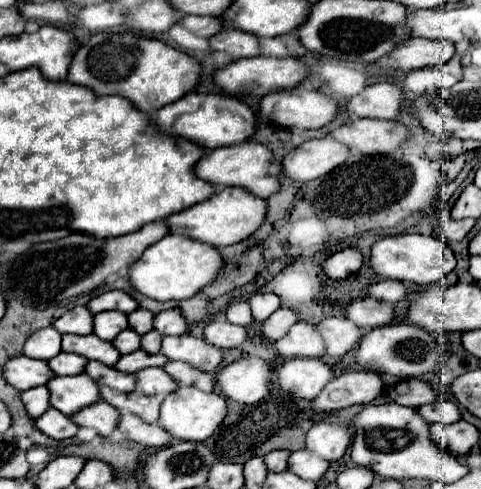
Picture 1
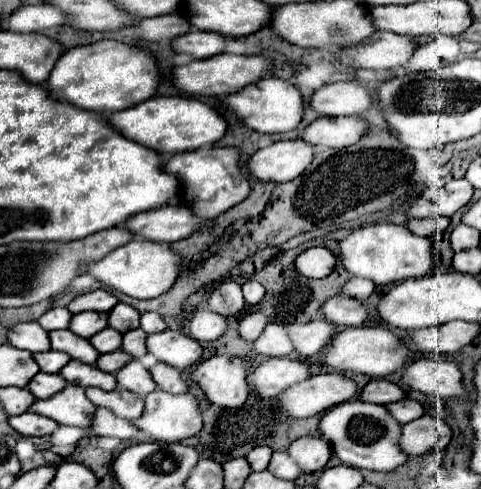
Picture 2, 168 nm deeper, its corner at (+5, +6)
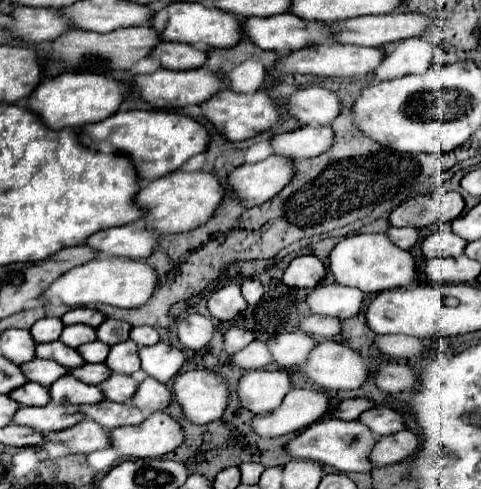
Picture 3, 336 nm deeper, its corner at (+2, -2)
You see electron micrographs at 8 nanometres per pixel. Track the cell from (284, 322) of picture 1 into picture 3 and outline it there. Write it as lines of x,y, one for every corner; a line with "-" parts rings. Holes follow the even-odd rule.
230,328
230,330
224,334
224,344
226,344
226,352
228,352
228,354
240,352
240,350
246,348
252,340
256,340
254,332
242,330
242,328

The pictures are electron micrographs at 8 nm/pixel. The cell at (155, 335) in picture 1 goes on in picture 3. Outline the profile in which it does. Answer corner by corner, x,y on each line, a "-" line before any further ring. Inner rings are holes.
132,340
120,342
116,346
112,346
106,364
112,372
118,374
132,374
140,368
140,358
138,358
138,344
134,344

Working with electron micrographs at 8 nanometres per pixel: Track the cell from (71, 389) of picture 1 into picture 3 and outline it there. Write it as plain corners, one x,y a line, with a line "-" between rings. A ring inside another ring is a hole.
26,382
22,388
10,392
10,398
18,400
22,406
44,406
50,402
50,392
36,382

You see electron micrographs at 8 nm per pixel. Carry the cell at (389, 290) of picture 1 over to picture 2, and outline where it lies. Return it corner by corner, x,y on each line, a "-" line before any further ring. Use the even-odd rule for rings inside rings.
351,278
351,280
343,286
343,290
341,290
341,294
351,296
351,298
357,298
357,300
365,300
365,298
369,298
373,292
375,292
375,284
373,284
371,280
365,280
365,278

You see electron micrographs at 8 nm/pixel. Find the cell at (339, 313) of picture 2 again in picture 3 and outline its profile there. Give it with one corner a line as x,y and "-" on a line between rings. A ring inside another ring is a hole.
312,314
308,318
304,318
300,330
306,332
306,334
312,334
312,336
322,336
322,338
332,338
336,334
342,332
342,324
344,320
340,318
334,318
334,316
318,316
318,314

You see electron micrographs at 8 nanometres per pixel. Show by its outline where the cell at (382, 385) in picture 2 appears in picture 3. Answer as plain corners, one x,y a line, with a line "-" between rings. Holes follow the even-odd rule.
368,398
344,400
344,402
336,408
334,416
340,418
340,420
356,420
362,412
366,412
366,410
370,410
370,408
374,408
374,406
376,406
376,404
374,404
372,400
368,400

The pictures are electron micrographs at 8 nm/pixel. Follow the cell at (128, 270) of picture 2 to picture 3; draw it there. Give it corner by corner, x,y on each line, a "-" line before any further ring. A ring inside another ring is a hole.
104,256
92,260
84,266
72,268
70,272
62,274
50,288
44,292
44,300
58,296
66,306
98,306
98,304
112,304
118,308
138,308
144,306
158,284
156,270
146,264
144,260
130,260
118,256

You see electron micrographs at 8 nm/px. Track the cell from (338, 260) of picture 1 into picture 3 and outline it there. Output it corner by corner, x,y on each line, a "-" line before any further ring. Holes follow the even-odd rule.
298,256
286,268
282,282
294,288
314,288
326,276
326,266
316,256

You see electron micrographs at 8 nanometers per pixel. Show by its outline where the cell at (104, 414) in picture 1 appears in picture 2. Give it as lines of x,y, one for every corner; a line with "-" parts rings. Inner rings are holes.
67,384
61,392
47,400
37,400
31,406
31,412
57,420
57,424
87,428
95,414
95,406
87,400
85,390
73,384

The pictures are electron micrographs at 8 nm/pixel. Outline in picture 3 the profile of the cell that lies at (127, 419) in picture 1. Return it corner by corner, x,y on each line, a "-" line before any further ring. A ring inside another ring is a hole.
82,420
74,428
56,434
46,434
46,440
50,440
50,436
56,436
60,442
64,442
74,454
90,454
92,450
112,446
110,432
94,420

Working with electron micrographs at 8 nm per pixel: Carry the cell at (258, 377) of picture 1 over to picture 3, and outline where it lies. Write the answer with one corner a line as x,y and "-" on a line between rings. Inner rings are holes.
192,370
192,372
182,372
174,380
174,398
180,402
182,412
186,418
194,424
210,424
214,420
220,420
228,408
230,402
230,390
228,382
212,370

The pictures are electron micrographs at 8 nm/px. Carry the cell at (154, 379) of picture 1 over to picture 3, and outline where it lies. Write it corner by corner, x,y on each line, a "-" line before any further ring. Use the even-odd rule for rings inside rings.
112,374
108,380
104,380
100,384
100,388
102,388
106,400
130,402
138,390
138,382
134,382
134,378
126,376
126,374

